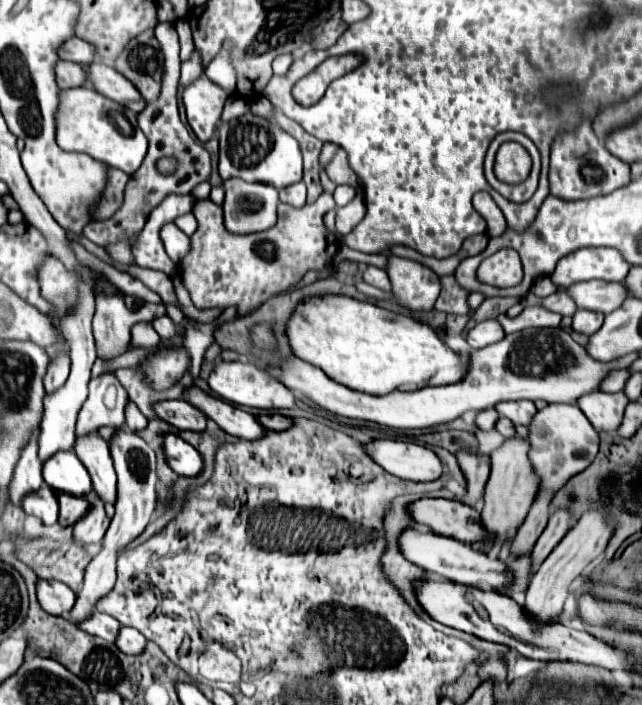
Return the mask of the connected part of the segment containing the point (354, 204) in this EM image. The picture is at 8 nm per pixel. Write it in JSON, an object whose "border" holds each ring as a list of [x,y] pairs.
{"border":[[[353,199],[349,205],[337,209],[337,223],[335,229],[341,235],[347,235],[353,231],[353,227],[365,217],[365,203],[363,199]]]}

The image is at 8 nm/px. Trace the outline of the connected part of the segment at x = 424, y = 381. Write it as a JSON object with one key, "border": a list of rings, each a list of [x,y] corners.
{"border":[[[347,295],[305,297],[293,309],[285,333],[295,357],[319,367],[333,381],[369,395],[455,383],[469,365],[469,359],[463,361],[429,325]]]}

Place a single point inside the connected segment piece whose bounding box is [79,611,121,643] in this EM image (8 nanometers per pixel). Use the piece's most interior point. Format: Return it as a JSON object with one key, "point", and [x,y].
{"point":[101,625]}

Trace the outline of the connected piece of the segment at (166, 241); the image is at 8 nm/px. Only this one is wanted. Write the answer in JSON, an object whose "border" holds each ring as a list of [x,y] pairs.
{"border":[[[175,223],[163,225],[161,241],[163,241],[163,245],[165,245],[167,255],[169,255],[175,263],[179,263],[181,257],[185,257],[187,251],[189,251],[189,237],[187,237]]]}

